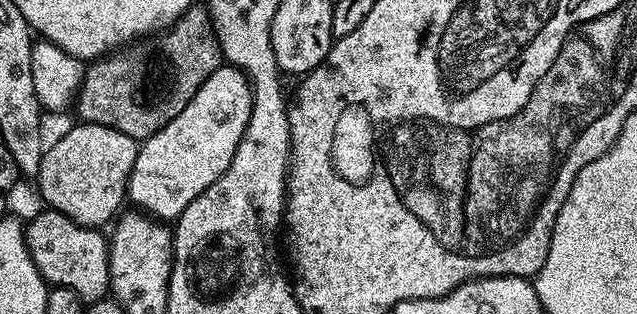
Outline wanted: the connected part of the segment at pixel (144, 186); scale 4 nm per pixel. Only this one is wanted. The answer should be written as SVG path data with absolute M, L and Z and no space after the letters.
M221 65L214 69L214 73L210 73L210 77L202 81L202 89L194 93L190 105L186 105L186 109L182 109L182 113L178 113L178 117L174 117L170 125L158 129L158 133L139 144L134 169L128 178L127 198L131 202L133 199L140 206L137 208L161 221L179 219L186 205L194 201L194 197L201 195L210 185L214 185L214 181L218 181L218 177L222 177L222 173L226 173L238 149L238 141L242 141L251 112L252 84L248 82L248 76L231 65Z

